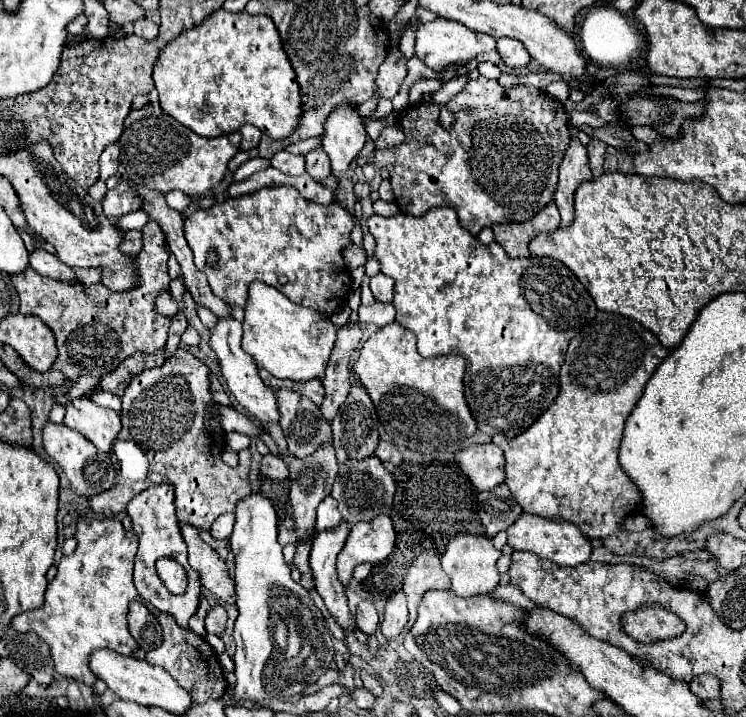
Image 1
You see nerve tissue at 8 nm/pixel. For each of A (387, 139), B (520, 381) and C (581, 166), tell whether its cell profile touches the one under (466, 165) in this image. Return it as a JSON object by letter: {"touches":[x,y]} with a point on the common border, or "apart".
{"A":{"touches":[398,144]},"B":{"touches":[442,206]},"C":{"touches":[558,169]}}

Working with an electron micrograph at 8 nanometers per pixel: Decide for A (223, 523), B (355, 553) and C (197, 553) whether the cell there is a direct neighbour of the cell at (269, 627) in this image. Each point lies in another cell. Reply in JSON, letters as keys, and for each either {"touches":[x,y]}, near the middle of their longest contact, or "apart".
{"A":{"touches":[233,525]},"B":"apart","C":{"touches":[234,587]}}

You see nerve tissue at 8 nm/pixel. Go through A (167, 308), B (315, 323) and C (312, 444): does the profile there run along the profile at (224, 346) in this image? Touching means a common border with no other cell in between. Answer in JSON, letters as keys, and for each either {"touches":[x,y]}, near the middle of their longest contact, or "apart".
{"A":"apart","B":{"touches":[245,351]},"C":{"touches":[277,406]}}

